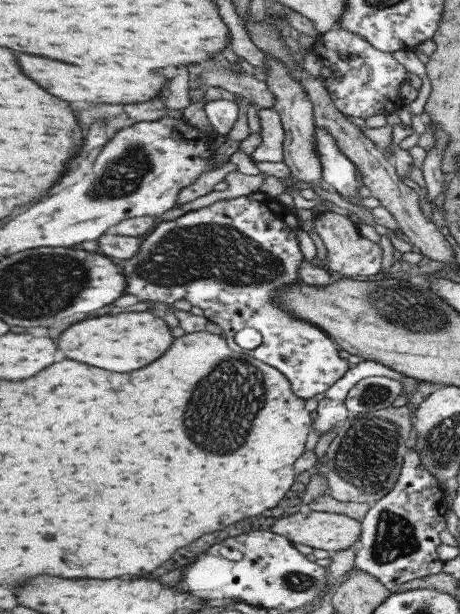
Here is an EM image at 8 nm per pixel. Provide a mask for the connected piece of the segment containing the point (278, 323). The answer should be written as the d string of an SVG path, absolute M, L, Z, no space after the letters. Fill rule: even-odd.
M261 195L242 196L218 201L209 207L192 210L175 220L159 221L150 235L143 240L138 253L125 260L122 267L127 279L126 295L134 295L139 301L151 301L160 305L172 304L186 299L194 307L201 308L204 315L223 329L222 335L234 351L252 354L266 365L279 370L291 382L291 389L300 398L310 399L327 389L344 375L348 369L346 359L338 356L335 343L323 329L294 318L275 303L277 293L284 286L299 284L299 263L304 260L296 245L298 219L286 207L278 207L274 197ZM251 327L263 335L263 342L256 349L241 348L235 340L236 333Z

